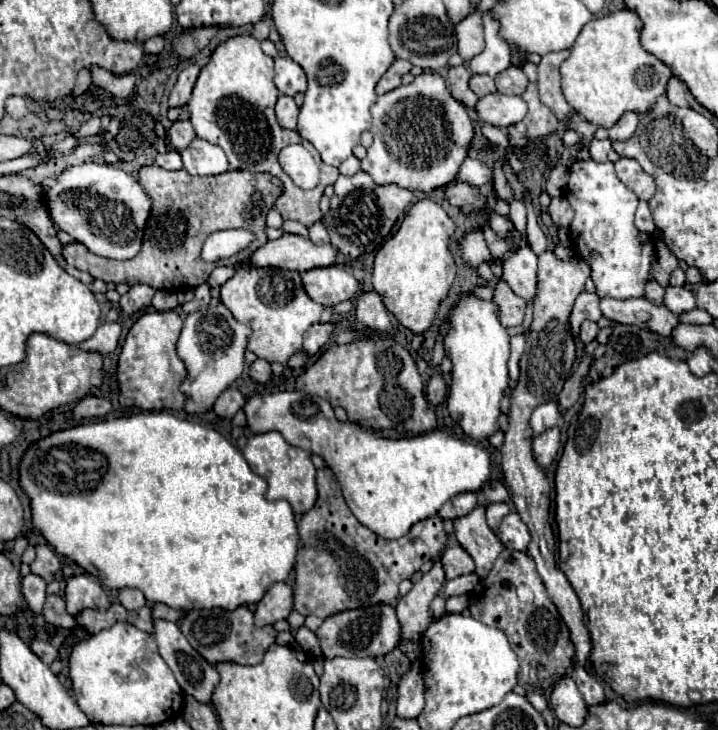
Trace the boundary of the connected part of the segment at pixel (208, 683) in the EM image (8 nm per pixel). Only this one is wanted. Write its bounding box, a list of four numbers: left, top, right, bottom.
[154,622,220,702]

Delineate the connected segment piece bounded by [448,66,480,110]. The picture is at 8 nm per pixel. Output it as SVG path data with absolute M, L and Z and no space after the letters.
M454 66L454 68L450 68L450 72L448 72L448 82L450 82L450 92L452 92L452 96L458 100L458 102L462 102L468 110L474 110L476 108L476 104L478 104L478 96L470 90L470 86L468 86L468 82L470 82L470 70L466 68L466 66Z

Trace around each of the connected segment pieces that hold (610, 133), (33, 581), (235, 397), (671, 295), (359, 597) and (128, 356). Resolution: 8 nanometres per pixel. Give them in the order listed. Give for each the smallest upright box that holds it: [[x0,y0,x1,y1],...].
[[596,114,638,140],[22,574,48,614],[214,386,244,418],[664,288,696,314],[294,470,448,620],[118,310,188,410]]

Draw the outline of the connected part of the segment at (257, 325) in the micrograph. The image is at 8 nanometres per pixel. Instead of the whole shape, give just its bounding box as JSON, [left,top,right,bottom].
[222,266,324,364]

